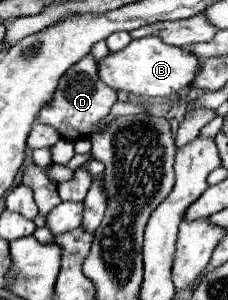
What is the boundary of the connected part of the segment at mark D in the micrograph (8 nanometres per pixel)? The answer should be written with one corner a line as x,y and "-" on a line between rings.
85,56
85,60
79,60
65,72
61,78
61,84
57,86
55,98
49,104
49,108
43,108
39,112
39,122
53,126
63,140
75,142
79,138
87,138
93,128
105,118
111,110
111,106
117,102
117,92
109,86
105,86
97,76
97,60
93,56

